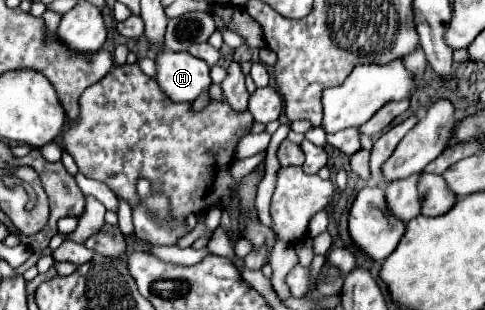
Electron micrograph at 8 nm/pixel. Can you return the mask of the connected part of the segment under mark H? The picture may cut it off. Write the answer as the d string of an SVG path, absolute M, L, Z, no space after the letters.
M162 50L156 56L156 82L160 86L160 90L174 102L194 102L202 90L210 88L212 80L210 80L210 66L192 56L190 52L170 52L170 50Z

